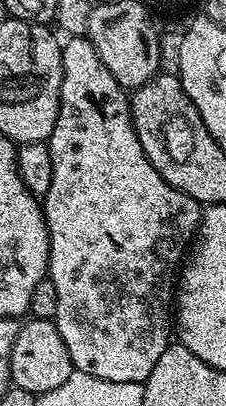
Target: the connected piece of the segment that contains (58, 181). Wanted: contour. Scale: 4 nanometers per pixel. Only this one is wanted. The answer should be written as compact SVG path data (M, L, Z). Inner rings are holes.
M69 37L61 48L63 61L63 81L61 82L61 100L59 113L55 121L55 129L47 140L51 153L51 189L43 197L45 224L49 230L49 269L47 277L55 285L59 296L59 305L55 308L53 322L59 329L59 337L63 337L63 345L67 345L67 353L71 353L74 371L91 373L91 377L99 377L103 381L127 381L144 384L145 378L155 369L155 361L163 357L163 353L171 342L171 312L175 307L175 276L179 264L192 244L197 227L201 224L202 204L197 203L187 193L176 191L165 178L147 161L147 153L143 153L143 145L139 145L139 137L135 133L133 114L129 111L131 102L126 88L111 77L107 65L99 61L99 53L95 53L93 43L88 37Z

